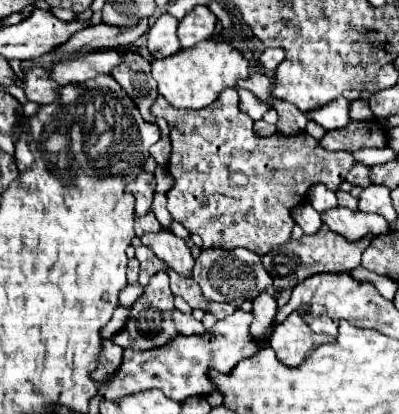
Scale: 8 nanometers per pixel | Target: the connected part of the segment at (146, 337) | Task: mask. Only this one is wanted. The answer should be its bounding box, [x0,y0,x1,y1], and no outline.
[112,272,178,350]

